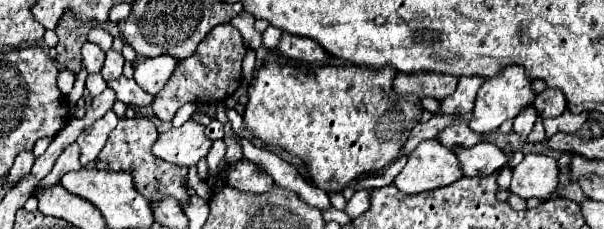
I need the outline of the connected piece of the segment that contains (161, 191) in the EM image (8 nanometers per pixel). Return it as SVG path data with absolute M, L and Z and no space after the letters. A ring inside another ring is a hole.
M119 118L119 124L109 134L107 144L99 154L99 160L105 162L109 170L129 172L135 180L137 192L141 192L141 196L145 196L147 200L163 200L165 196L173 196L181 204L181 208L185 208L189 204L187 168L157 160L157 156L153 156L151 148L157 142L157 136L159 132L149 118Z

